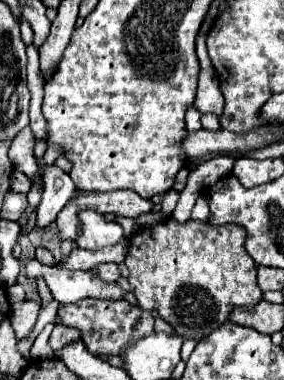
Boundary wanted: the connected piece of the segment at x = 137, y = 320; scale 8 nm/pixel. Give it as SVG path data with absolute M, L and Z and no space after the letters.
M86 297L78 303L62 305L58 309L58 321L62 325L74 327L80 331L82 341L86 349L96 357L108 357L108 355L122 355L128 347L132 347L136 341L156 333L154 331L154 311L144 311L140 305L132 305L126 299L112 301L112 299L94 299Z

